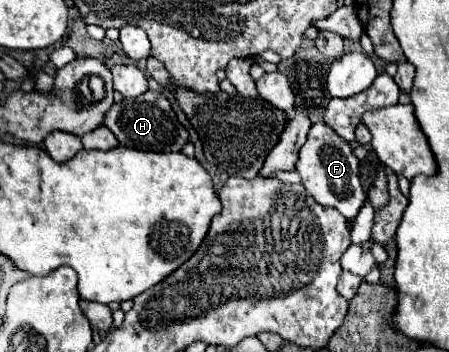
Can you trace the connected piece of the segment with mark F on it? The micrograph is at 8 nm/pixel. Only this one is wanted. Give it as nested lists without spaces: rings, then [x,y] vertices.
[[[324,121],[312,125],[308,139],[300,149],[294,171],[300,175],[302,185],[306,187],[310,197],[314,197],[324,207],[338,209],[346,219],[354,219],[366,201],[366,193],[358,177],[358,159],[352,153],[352,147]]]

